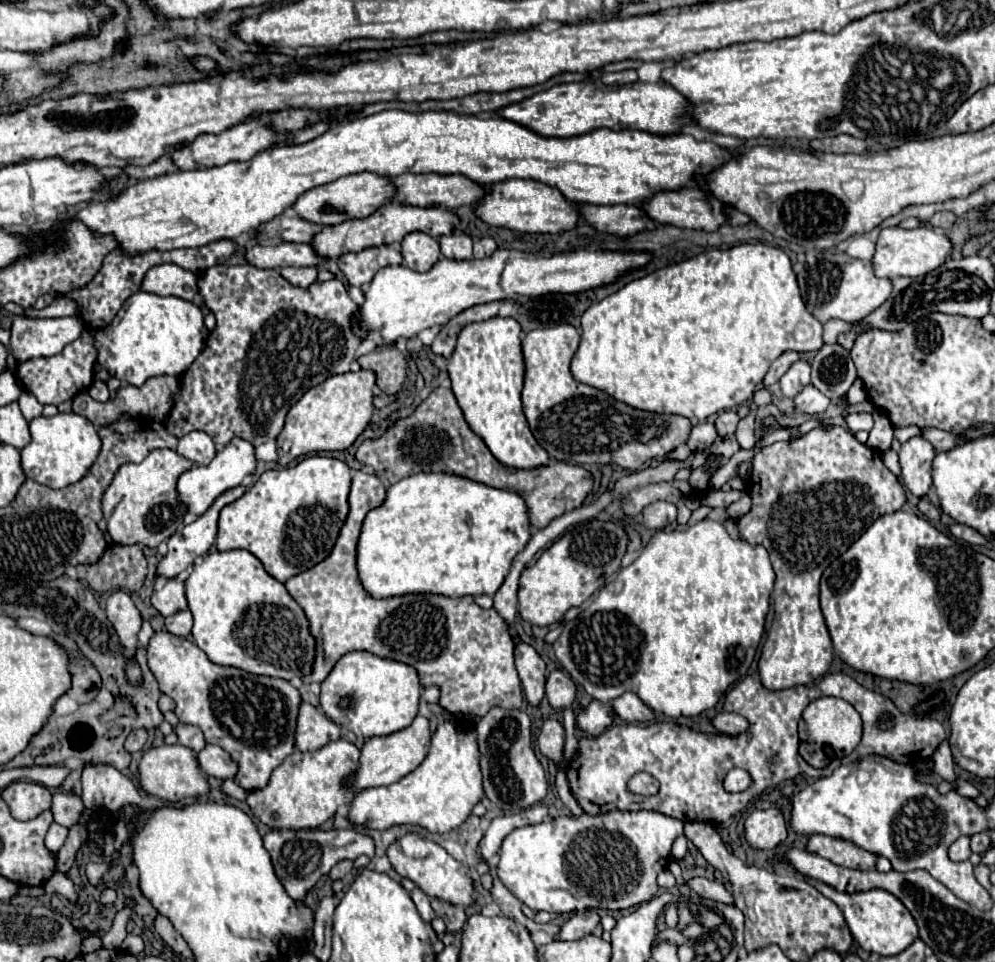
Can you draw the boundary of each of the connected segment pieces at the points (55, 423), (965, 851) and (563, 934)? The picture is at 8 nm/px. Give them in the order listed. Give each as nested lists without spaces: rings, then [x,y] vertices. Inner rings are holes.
[[[59,412],[57,416],[39,416],[29,422],[31,442],[21,450],[21,466],[27,478],[37,480],[49,488],[65,488],[79,482],[93,466],[101,452],[101,438],[97,428],[79,414]]]
[[[969,836],[957,838],[957,840],[951,844],[951,848],[949,848],[949,858],[951,858],[953,862],[963,862],[963,860],[969,858],[969,854],[971,854]]]
[[[595,910],[571,914],[569,920],[561,926],[555,940],[579,940],[579,938],[591,934],[597,924],[599,924],[599,914]]]

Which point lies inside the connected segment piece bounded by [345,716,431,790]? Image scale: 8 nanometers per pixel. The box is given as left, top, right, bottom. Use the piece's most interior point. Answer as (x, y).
(383, 761)

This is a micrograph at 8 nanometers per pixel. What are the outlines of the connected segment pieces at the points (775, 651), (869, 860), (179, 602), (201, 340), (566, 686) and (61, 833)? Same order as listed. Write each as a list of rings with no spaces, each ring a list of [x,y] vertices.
[[[833,426],[831,430],[815,428],[795,442],[777,442],[767,446],[755,454],[751,464],[753,470],[747,482],[747,492],[753,498],[753,508],[737,520],[737,526],[739,536],[749,544],[763,544],[767,548],[777,574],[771,594],[775,616],[759,658],[759,676],[765,688],[783,690],[811,684],[831,668],[833,644],[819,604],[819,580],[825,568],[837,560],[879,516],[901,510],[907,502],[907,494],[899,478],[883,464],[881,452],[857,442],[855,436],[841,426]]]
[[[813,834],[807,844],[807,850],[831,860],[833,864],[845,866],[845,868],[869,870],[869,868],[875,868],[875,864],[877,864],[877,856],[873,852],[867,852],[867,850],[859,848],[857,844],[843,840],[843,838]]]
[[[171,578],[159,592],[151,596],[151,604],[163,616],[171,616],[181,610],[189,610],[187,596],[185,596],[185,582],[179,578]]]
[[[137,292],[127,298],[109,326],[95,332],[99,350],[97,362],[105,366],[111,376],[131,386],[143,386],[147,378],[165,374],[181,376],[203,350],[207,336],[209,330],[203,324],[203,314],[193,302],[175,296]]]
[[[553,670],[547,676],[547,686],[545,686],[545,694],[549,698],[551,708],[555,710],[565,710],[571,708],[571,704],[577,698],[577,686],[571,680],[569,674],[565,674],[563,670]]]
[[[53,822],[51,828],[49,828],[49,832],[47,832],[47,836],[45,836],[45,846],[47,846],[53,854],[57,854],[59,848],[63,846],[65,838],[67,838],[67,828]]]

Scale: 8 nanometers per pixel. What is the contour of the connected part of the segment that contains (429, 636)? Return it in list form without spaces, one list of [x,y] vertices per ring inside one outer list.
[[[363,470],[353,472],[355,478],[351,482],[351,494],[349,494],[349,516],[345,526],[339,532],[339,540],[333,548],[333,552],[319,562],[317,566],[293,576],[285,582],[289,594],[297,600],[297,604],[305,610],[311,634],[317,638],[317,660],[313,666],[313,672],[305,676],[305,682],[323,682],[337,660],[353,650],[367,650],[381,658],[391,658],[397,662],[405,662],[413,666],[419,674],[421,686],[439,686],[441,698],[439,704],[451,712],[451,714],[473,714],[473,716],[485,716],[491,708],[519,708],[521,706],[521,680],[515,670],[515,658],[513,658],[513,642],[507,622],[497,614],[497,610],[483,610],[475,604],[473,596],[463,598],[449,598],[439,594],[405,594],[405,596],[393,596],[393,598],[373,598],[357,578],[357,538],[361,534],[363,518],[369,514],[369,510],[375,510],[375,506],[383,504],[383,498],[387,494],[385,484],[375,474],[367,474]]]

